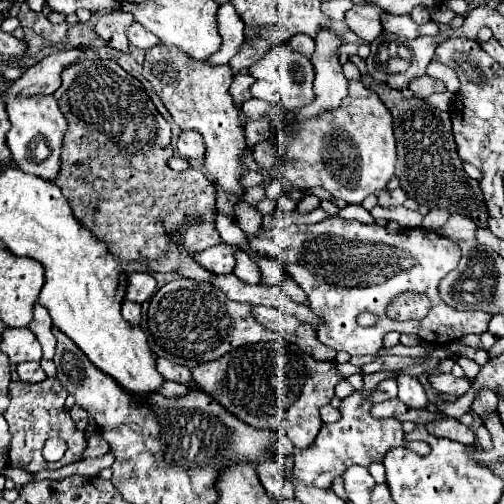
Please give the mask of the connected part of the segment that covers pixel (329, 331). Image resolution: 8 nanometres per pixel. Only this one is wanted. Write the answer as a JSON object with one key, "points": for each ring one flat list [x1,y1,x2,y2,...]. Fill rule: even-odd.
{"points":[[331,216,323,222,317,224,303,224,303,226,289,226,289,228,273,228,273,230,263,230,257,238,249,238,251,250,267,256,275,256,283,268,287,270,289,276,295,278,295,282,307,292,309,296,309,308,325,318,327,326,321,326,317,330,317,338,333,348,333,350,345,350,349,354,377,354,379,348,383,346,383,334,395,330,395,332,409,332,417,334,425,342,433,342,435,346,445,346,447,342,459,340,465,334,483,334,487,332,487,324,491,320,489,314,485,312,459,312,451,306,447,306,441,296,439,296,439,282,449,274,453,268,457,268,459,258,461,258,461,248,457,242,447,240,439,236,437,232,425,230,425,228,407,228,401,234,387,234,383,226,379,224,361,224,361,222,351,222,343,220,339,216],[401,292,419,292,431,298,433,310,423,320,405,320,397,322,387,316,387,306,389,302,399,296],[363,310,371,310,379,316,377,326,371,328,361,328,357,326,357,314]]}

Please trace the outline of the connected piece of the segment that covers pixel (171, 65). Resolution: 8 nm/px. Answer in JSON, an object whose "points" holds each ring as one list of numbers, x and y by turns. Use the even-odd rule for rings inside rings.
{"points":[[157,44,145,54,143,76,153,84,153,92,163,100,165,108,173,116,175,124,181,130,195,130,203,136,207,154,205,154,205,170,211,180,223,188,227,194,235,196,237,202,243,200,247,188,241,184,241,176,245,172,243,158,249,150,245,128,239,120,239,110,229,96,229,84,233,80,233,72,229,66,207,66,189,58,185,52]]}

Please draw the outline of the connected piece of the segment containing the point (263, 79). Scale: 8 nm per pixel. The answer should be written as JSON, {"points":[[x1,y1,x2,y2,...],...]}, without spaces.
{"points":[[287,42,277,44,269,54,265,54,259,62,255,62,249,68,249,74,255,78,255,84,251,86,253,98,267,100,269,104,281,106,281,108,285,108,289,112,299,110,299,108,303,108,303,106,307,106,307,104,311,104,315,100,313,64,303,54,291,50]]}

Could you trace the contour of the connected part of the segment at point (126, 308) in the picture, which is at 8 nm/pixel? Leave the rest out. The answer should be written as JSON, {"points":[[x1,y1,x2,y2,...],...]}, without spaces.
{"points":[[123,302,123,318,131,324,131,326,139,326,139,320,141,320,141,304,135,304,135,302]]}

